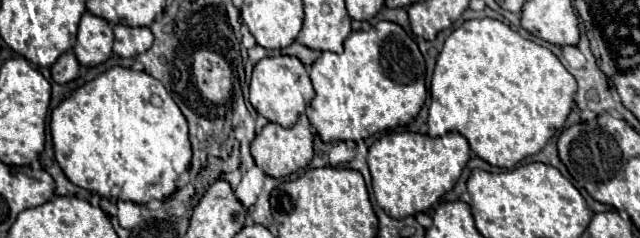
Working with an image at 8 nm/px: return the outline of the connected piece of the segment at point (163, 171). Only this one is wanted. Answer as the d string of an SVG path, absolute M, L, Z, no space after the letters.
M112 67L94 81L82 85L72 97L64 99L50 119L56 161L66 177L88 191L110 201L132 201L148 205L152 199L164 201L176 191L176 183L190 167L192 147L188 141L188 123L164 85L144 71Z

